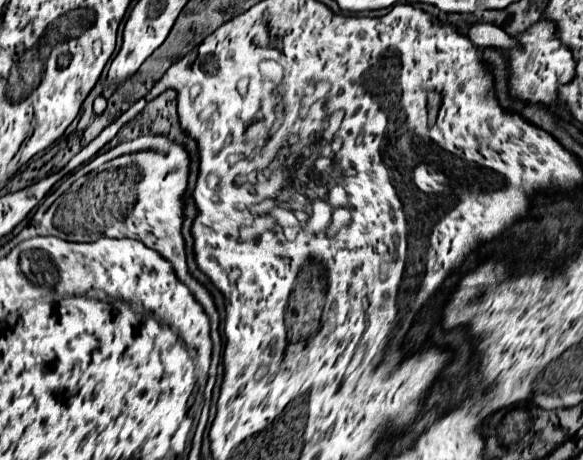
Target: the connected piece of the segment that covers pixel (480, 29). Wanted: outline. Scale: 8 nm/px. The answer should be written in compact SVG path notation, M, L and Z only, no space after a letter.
M477 22L469 28L467 32L469 40L475 42L475 46L479 48L509 48L509 46L515 46L515 40L513 36L505 34L501 28L493 26L493 24L487 24L487 22Z

